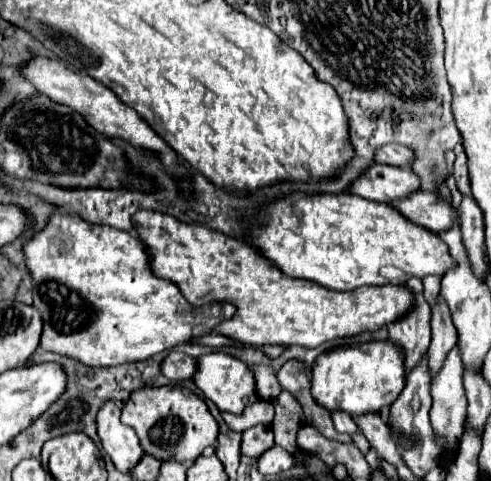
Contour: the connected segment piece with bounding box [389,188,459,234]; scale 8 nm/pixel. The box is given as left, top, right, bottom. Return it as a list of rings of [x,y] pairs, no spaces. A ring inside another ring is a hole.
[[[421,188],[409,194],[405,200],[393,200],[393,204],[389,206],[397,208],[397,212],[407,216],[407,220],[411,220],[413,224],[419,224],[435,234],[449,230],[459,216],[455,206],[445,204],[437,194],[425,192]]]

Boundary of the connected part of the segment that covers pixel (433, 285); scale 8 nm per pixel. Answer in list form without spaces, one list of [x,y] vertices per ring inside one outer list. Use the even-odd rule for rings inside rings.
[[[425,276],[423,278],[423,286],[425,286],[425,300],[429,300],[429,304],[433,302],[433,298],[439,292],[441,286],[441,276]]]

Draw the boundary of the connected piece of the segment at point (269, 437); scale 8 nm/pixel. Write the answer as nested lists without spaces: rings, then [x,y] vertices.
[[[257,424],[243,432],[241,438],[241,454],[249,458],[259,458],[265,450],[273,446],[273,430],[271,424]]]

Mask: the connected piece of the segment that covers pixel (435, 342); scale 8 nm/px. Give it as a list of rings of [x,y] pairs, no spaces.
[[[437,296],[437,302],[431,308],[433,308],[433,316],[431,316],[433,338],[429,346],[429,366],[431,366],[431,374],[435,376],[443,366],[449,348],[453,348],[457,342],[457,330],[453,328],[449,306],[445,304],[445,300],[441,300],[441,296]]]

